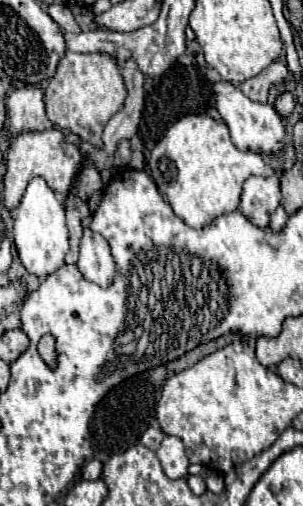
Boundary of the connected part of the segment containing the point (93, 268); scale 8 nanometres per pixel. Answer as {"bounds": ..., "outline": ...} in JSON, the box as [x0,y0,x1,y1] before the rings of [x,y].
{"bounds":[76,215,116,287],"outline":[[[92,215],[83,220],[80,259],[76,265],[88,281],[98,283],[100,287],[108,287],[116,279],[116,263],[112,259],[108,241],[100,233],[90,231],[88,222],[91,220]]]}

